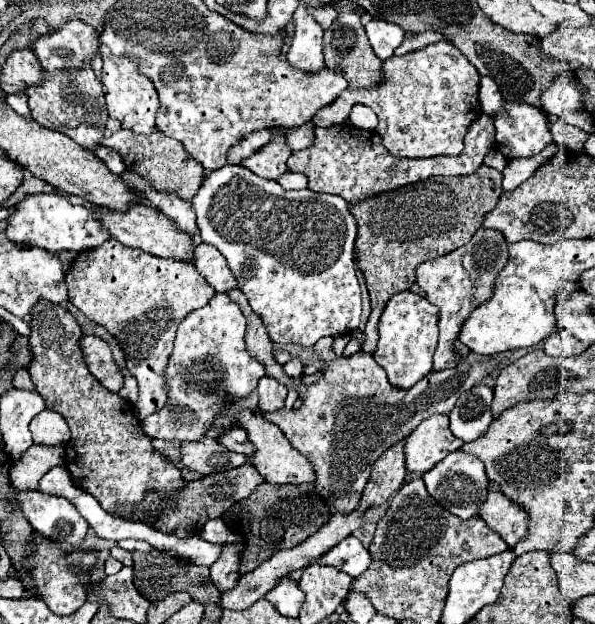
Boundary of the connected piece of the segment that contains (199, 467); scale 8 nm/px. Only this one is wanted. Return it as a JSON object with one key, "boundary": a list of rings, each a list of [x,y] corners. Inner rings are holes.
{"boundary":[[[205,437],[203,441],[195,443],[183,443],[181,455],[183,455],[183,465],[189,467],[191,471],[199,471],[201,475],[229,471],[241,467],[247,461],[243,455],[229,451],[211,437]]]}

